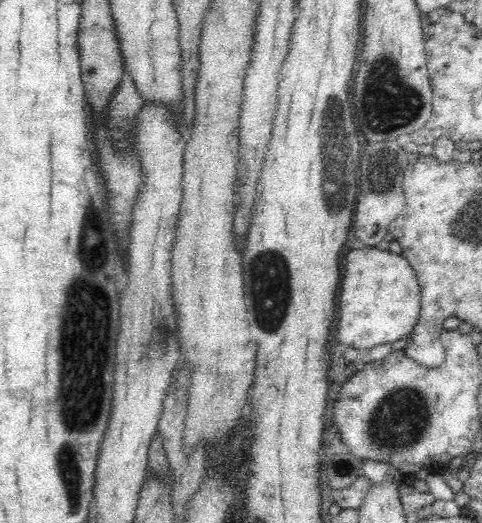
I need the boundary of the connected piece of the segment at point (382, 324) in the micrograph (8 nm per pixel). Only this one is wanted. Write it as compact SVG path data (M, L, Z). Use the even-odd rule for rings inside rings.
M375 246L345 253L345 271L339 295L337 341L340 348L371 349L406 338L419 321L421 287L411 264L402 254Z

